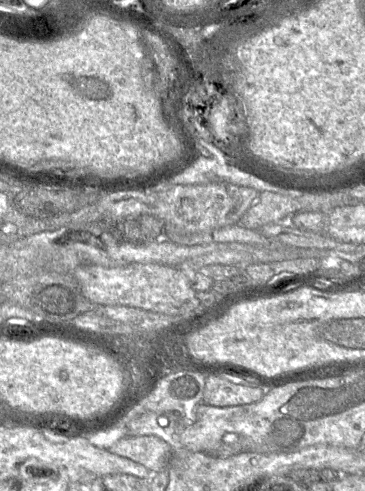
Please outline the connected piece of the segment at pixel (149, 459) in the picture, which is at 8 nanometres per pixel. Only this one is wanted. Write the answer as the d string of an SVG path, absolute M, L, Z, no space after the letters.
M154 435L126 436L108 451L145 466L151 473L168 468L172 456L172 447Z

